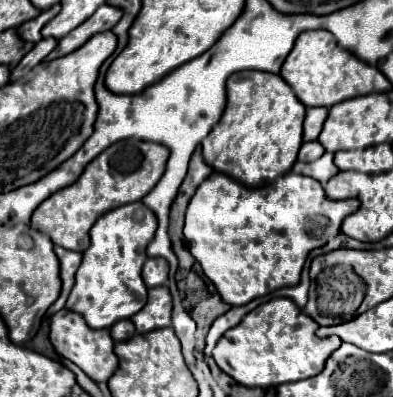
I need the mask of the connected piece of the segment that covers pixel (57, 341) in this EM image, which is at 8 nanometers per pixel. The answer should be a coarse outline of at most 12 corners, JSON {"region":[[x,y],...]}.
{"region":[[79,313],[51,317],[49,341],[93,381],[117,369],[109,329]]}

